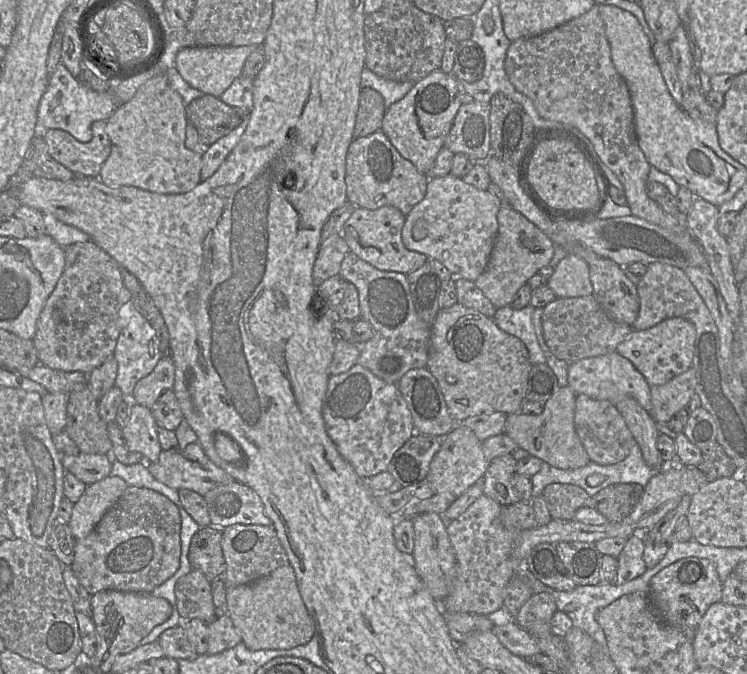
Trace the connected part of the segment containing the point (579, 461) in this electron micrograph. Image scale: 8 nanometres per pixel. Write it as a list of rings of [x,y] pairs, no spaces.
[[[563,386],[544,404],[541,414],[507,414],[504,433],[512,438],[519,448],[556,468],[570,470],[586,466],[590,458],[574,426],[576,395],[571,387]]]

